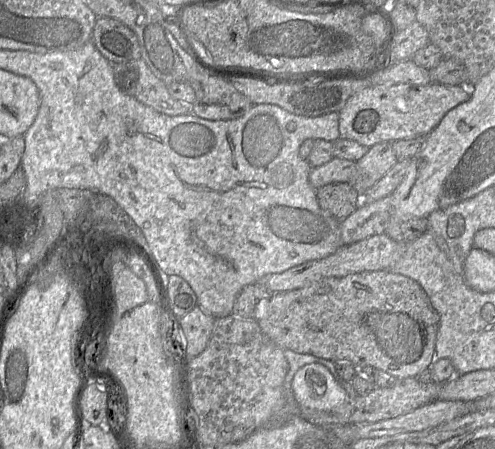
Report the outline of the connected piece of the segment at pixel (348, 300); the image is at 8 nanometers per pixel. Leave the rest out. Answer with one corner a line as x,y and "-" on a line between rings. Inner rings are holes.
378,270
327,277
304,288
273,293
268,300
262,300
257,305
254,319
262,332
282,349
333,362
347,361
356,367
372,366
401,380
414,378
434,362
440,317
416,281
388,270

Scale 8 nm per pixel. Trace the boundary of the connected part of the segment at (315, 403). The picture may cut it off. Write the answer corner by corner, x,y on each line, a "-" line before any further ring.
323,365
300,368
292,380
292,393
300,411
329,412
348,401
345,389

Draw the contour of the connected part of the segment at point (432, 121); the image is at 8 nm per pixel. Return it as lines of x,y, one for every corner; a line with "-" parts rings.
435,82
428,85
412,83
377,85
362,89
353,94
347,100
345,106
338,112
340,138
355,140
369,148
381,142
426,137
439,125
448,111
468,101
472,93
473,86
472,88
466,88
464,84
447,86

